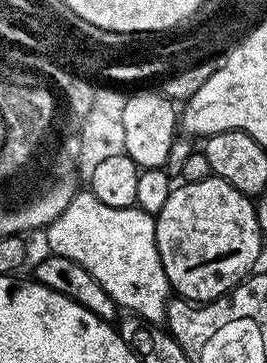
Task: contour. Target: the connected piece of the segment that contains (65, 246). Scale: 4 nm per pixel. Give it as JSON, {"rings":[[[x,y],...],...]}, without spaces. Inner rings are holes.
{"rings":[[[82,190],[71,198],[67,210],[44,229],[43,236],[52,255],[79,262],[79,266],[111,294],[118,309],[160,325],[165,319],[171,289],[156,245],[154,217],[154,213],[136,206],[107,206],[99,202],[93,192]]]}

